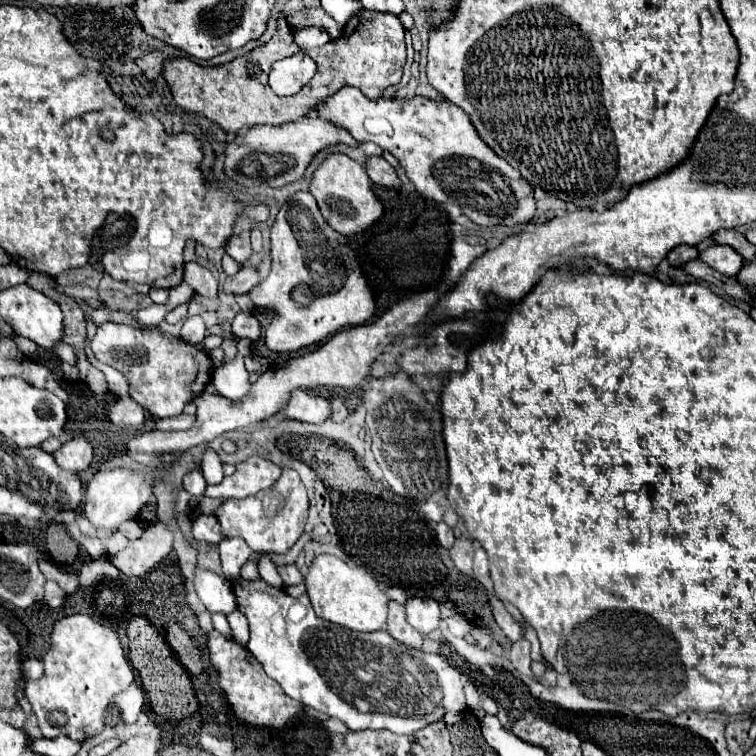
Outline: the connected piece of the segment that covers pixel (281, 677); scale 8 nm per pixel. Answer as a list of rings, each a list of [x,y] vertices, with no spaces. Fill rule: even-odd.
[[[233,580],[233,594],[237,610],[249,620],[249,644],[253,656],[259,660],[267,676],[271,676],[287,696],[299,700],[301,704],[315,708],[327,716],[339,718],[351,730],[389,730],[393,734],[413,734],[431,722],[443,718],[445,712],[465,710],[465,694],[461,684],[461,674],[451,668],[441,656],[425,654],[421,650],[409,648],[387,632],[351,632],[343,626],[331,624],[319,618],[309,604],[307,594],[297,598],[289,596],[285,588],[269,586],[265,580]]]

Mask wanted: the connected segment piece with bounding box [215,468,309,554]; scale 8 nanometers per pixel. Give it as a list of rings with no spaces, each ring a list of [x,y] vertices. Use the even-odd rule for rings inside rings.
[[[283,468],[283,474],[275,486],[259,492],[257,496],[225,502],[215,510],[215,516],[223,526],[225,536],[241,536],[245,538],[249,548],[255,548],[259,552],[285,554],[303,534],[307,508],[309,508],[307,490],[299,474],[291,468]]]

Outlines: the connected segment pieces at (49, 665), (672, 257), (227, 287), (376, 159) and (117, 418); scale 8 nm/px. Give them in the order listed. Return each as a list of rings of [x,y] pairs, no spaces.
[[[73,614],[59,620],[51,634],[51,650],[45,654],[45,674],[39,680],[27,680],[25,696],[39,720],[45,738],[69,736],[85,742],[103,730],[103,714],[111,696],[125,690],[135,680],[125,658],[119,636],[91,620],[87,614]]]
[[[675,246],[671,254],[667,254],[667,260],[673,268],[683,268],[689,260],[697,258],[697,248],[695,246]]]
[[[243,266],[235,276],[227,278],[223,284],[223,292],[227,294],[247,294],[255,284],[259,282],[259,274],[257,270],[251,270],[247,266]]]
[[[373,156],[367,160],[365,164],[369,178],[379,184],[379,186],[387,186],[387,188],[395,188],[399,186],[399,176],[395,172],[395,168],[383,158],[383,156]]]
[[[130,396],[117,397],[117,404],[109,410],[109,418],[115,426],[137,426],[145,420],[144,409]]]

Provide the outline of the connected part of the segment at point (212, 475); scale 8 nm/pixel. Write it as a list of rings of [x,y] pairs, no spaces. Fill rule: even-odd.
[[[207,450],[202,459],[202,473],[208,484],[219,484],[223,480],[223,466],[215,450]]]

